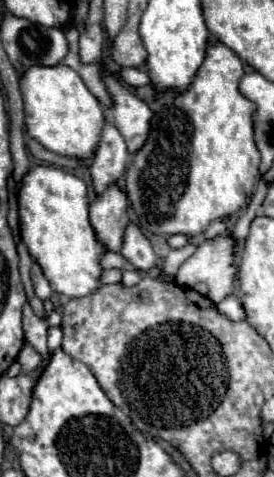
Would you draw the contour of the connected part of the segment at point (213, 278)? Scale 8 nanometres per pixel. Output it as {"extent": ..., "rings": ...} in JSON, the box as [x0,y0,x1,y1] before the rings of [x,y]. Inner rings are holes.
{"extent":[177,234,237,302],"rings":[[[229,234],[219,236],[211,242],[203,242],[197,252],[185,260],[177,272],[177,282],[181,286],[193,286],[205,282],[209,286],[207,298],[211,302],[221,302],[227,294],[237,288],[235,268],[233,268],[233,248],[235,242]]]}

